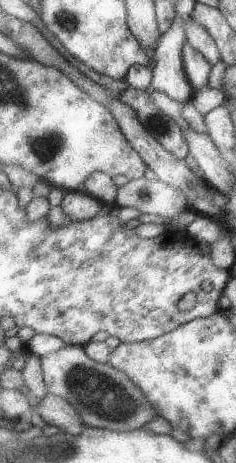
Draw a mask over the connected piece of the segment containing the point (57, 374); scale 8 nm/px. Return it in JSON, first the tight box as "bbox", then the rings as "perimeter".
{"bbox":[41,345,160,432],"perimeter":[[[64,345],[56,352],[43,356],[41,365],[49,394],[67,400],[88,427],[129,432],[142,428],[160,412],[136,386],[134,380],[130,380],[112,364],[92,360],[84,352],[84,346]]]}

